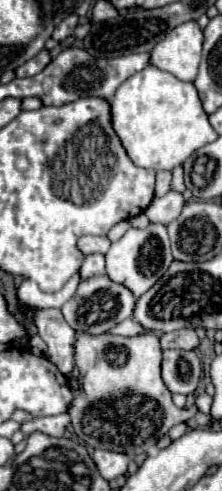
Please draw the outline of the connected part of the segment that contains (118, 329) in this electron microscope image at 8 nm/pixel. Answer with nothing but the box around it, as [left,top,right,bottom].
[107,320,143,336]

